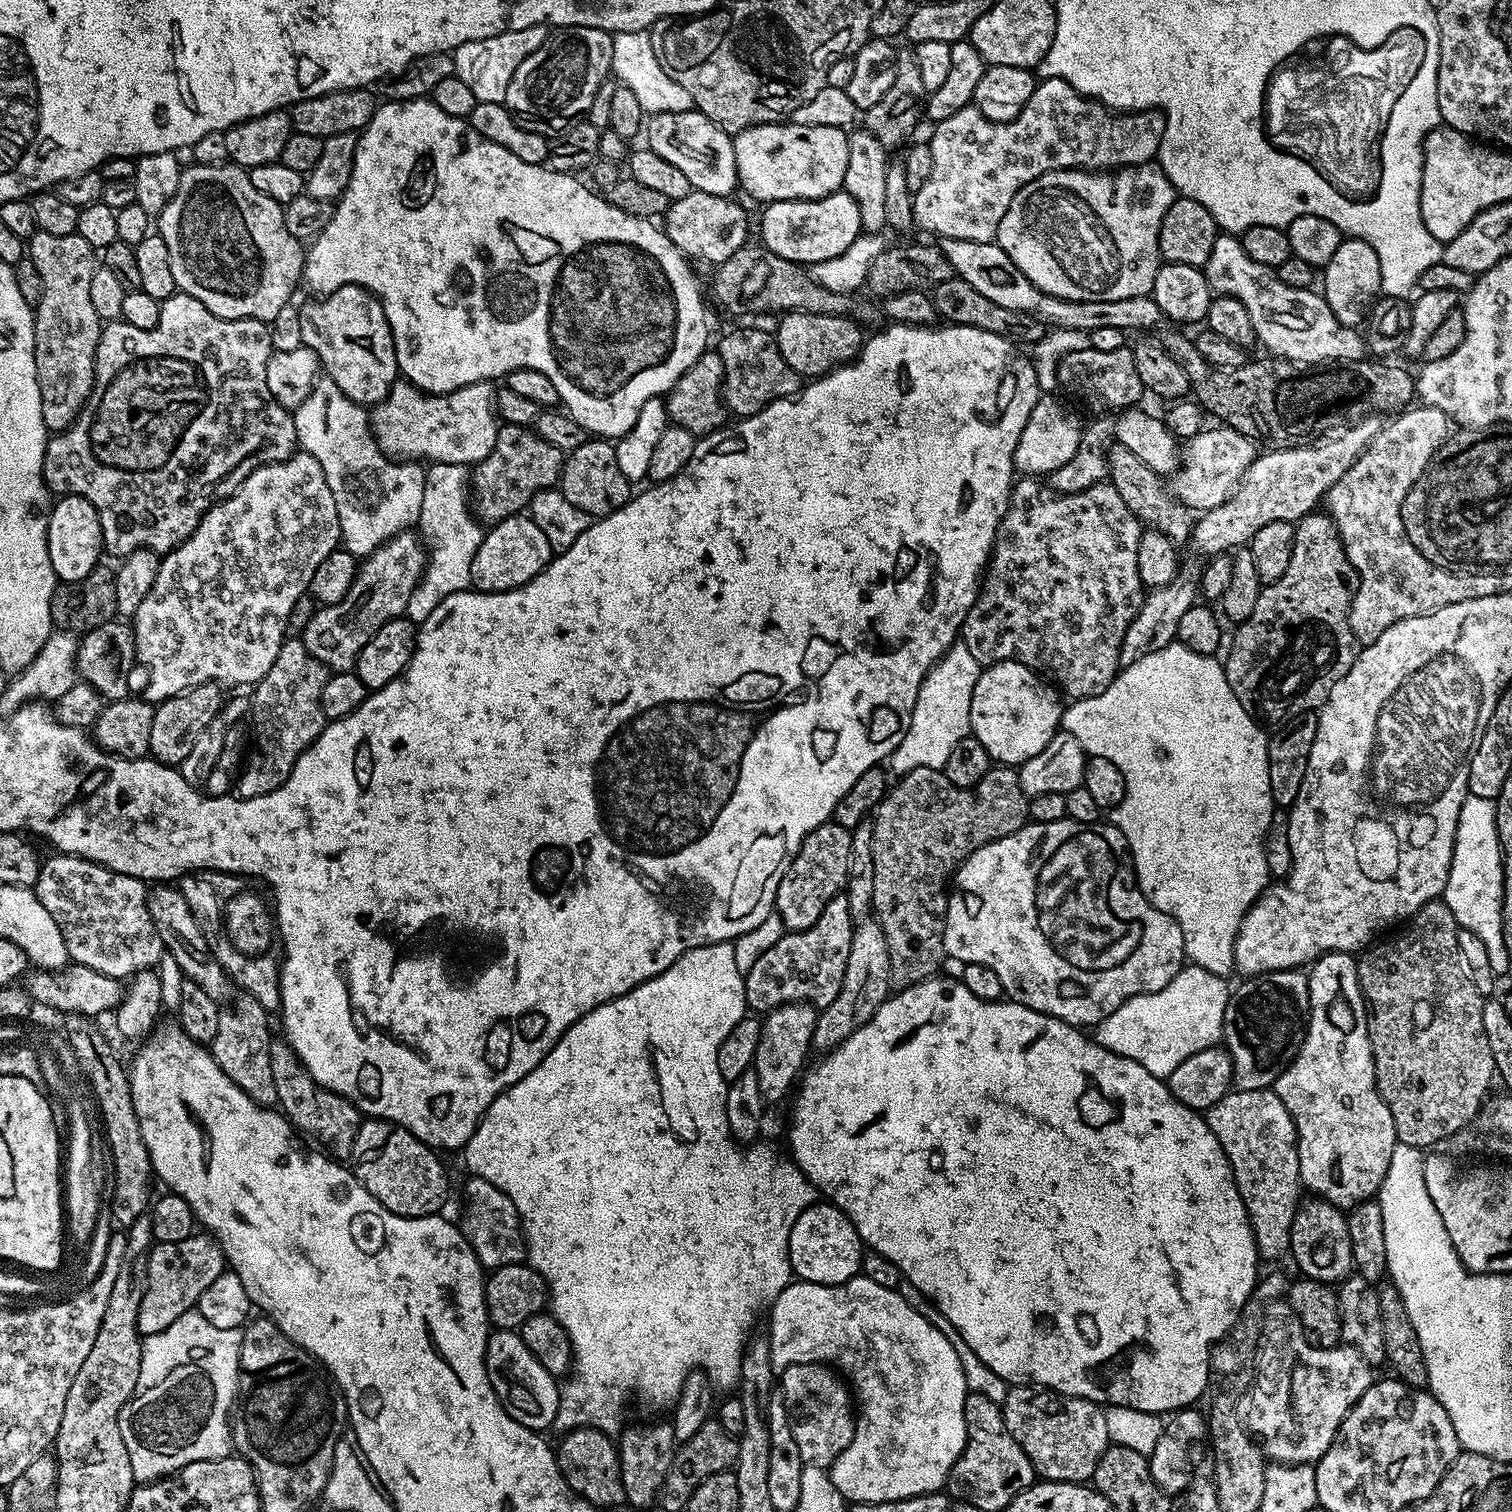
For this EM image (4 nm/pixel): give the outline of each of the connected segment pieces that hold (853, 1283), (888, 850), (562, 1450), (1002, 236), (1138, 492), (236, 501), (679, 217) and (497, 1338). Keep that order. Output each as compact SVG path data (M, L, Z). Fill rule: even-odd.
M857 1274L845 1284L810 1284L807 1282L793 1282L778 1294L778 1298L770 1306L772 1317L768 1320L767 1331L770 1333L768 1345L770 1346L770 1358L772 1366L777 1370L789 1368L792 1364L822 1364L831 1366L847 1383L854 1393L854 1404L858 1409L856 1416L856 1429L854 1438L842 1454L838 1454L836 1461L832 1463L830 1475L838 1494L844 1496L845 1501L852 1504L862 1502L894 1502L902 1498L911 1496L921 1496L927 1492L939 1492L948 1483L948 1475L958 1462L958 1458L964 1449L964 1443L968 1435L966 1434L966 1398L969 1394L966 1378L963 1377L962 1365L958 1360L954 1346L947 1341L941 1330L931 1325L926 1318L922 1318L913 1307L906 1302L906 1299L899 1296L895 1287L879 1284L876 1280L871 1280L865 1274Z
M993 766L989 768L987 774L982 778L982 782L978 782L972 788L954 786L954 782L950 782L950 778L946 778L943 771L939 768L919 768L918 770L910 770L905 776L899 777L889 787L888 791L884 793L884 800L876 808L874 819L872 820L872 833L874 834L874 842L872 843L872 853L874 854L874 898L872 899L872 912L875 919L879 920L882 926L882 934L886 934L886 946L890 950L892 979L897 985L917 984L927 980L930 976L937 975L941 971L940 963L946 960L944 950L944 919L948 909L948 891L950 881L953 879L956 869L959 868L960 863L970 854L974 854L974 850L978 850L998 838L1006 838L1011 832L1016 832L1029 823L1029 799L1020 785L1019 771L1012 766Z
M575 1428L559 1437L560 1445L555 1445L556 1461L560 1473L566 1478L575 1495L602 1510L616 1508L625 1503L622 1474L620 1473L620 1453L613 1437L596 1428Z
M1152 162L1117 168L1111 174L1104 170L1060 168L1034 178L1014 194L1010 210L1002 214L995 243L1010 254L1010 262L1034 286L1051 296L1086 302L1118 302L1118 298L1147 296L1162 263L1158 246L1162 218L1177 198L1172 180Z
M1115 442L1108 445L1108 480L1122 494L1122 502L1136 515L1141 525L1147 526L1151 531L1166 534L1178 546L1184 546L1191 541L1192 525L1194 523L1193 509L1188 508L1181 500L1177 500L1167 487L1162 485L1162 477L1142 458L1137 458L1126 446Z
M296 450L287 458L280 458L277 464L264 464L256 468L221 504L213 503L205 512L204 517L198 522L194 534L186 538L171 552L163 553L158 578L154 578L154 586L150 588L150 594L146 594L142 606L130 618L132 633L136 638L136 659L148 671L148 685L142 691L143 699L151 700L153 705L161 704L172 696L180 696L194 686L203 684L248 684L255 686L259 680L274 666L274 658L278 658L278 650L283 646L286 635L287 619L294 609L298 598L308 592L310 582L314 578L314 570L322 566L322 562L332 552L341 547L340 523L338 522L338 506L334 502L334 494L326 480L326 474L318 462L309 452Z
M694 190L686 194L686 198L678 198L669 203L668 211L662 220L663 231L668 233L670 242L674 242L676 249L684 253L685 257L693 261L705 260L706 263L712 264L711 266L719 266L726 262L726 258L730 258L730 254L734 254L734 250L745 247L747 241L744 239L748 236L748 216L744 213L743 206L735 204L734 201L735 199L726 196L715 196Z
M493 1331L489 1335L488 1345L484 1351L486 1374L490 1378L490 1386L494 1386L494 1394L498 1394L510 1418L522 1422L522 1426L527 1428L546 1430L546 1422L550 1422L550 1418L556 1418L556 1416L540 1408L558 1408L560 1384L557 1377L551 1376L546 1366L538 1362L538 1358L522 1360L522 1356L529 1355L530 1350L524 1348L522 1338L515 1331Z

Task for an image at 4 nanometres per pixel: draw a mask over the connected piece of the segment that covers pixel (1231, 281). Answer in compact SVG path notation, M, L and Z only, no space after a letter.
M1217 235L1202 271L1216 296L1238 298L1238 302L1246 306L1246 314L1250 314L1250 322L1254 322L1257 341L1264 343L1268 351L1265 353L1300 366L1365 359L1365 337L1355 327L1343 325L1319 291L1286 286L1275 268L1254 262L1254 258L1242 250L1239 235Z

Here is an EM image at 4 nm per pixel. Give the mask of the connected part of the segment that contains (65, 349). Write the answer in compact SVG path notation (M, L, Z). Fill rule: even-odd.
M37 230L26 244L27 255L42 274L42 302L34 306L34 358L42 394L42 418L49 433L64 431L80 416L96 386L96 351L102 322L90 298L90 278L98 267L98 252L76 234L46 234Z

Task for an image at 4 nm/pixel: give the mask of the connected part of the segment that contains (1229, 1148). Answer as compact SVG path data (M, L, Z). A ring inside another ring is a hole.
M1275 1090L1229 1091L1213 1108L1207 1109L1210 1130L1218 1138L1232 1167L1234 1182L1246 1206L1248 1221L1256 1239L1256 1249L1265 1261L1289 1251L1292 1223L1301 1203L1302 1185L1296 1123Z

